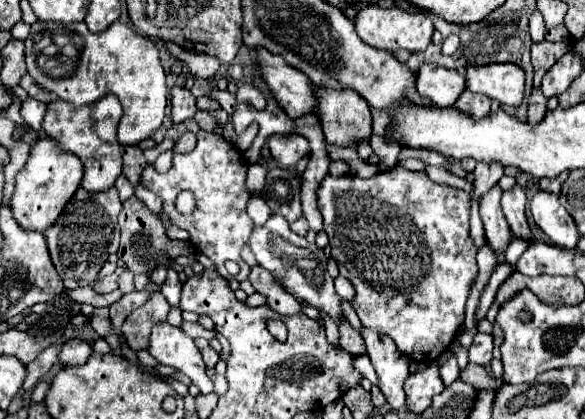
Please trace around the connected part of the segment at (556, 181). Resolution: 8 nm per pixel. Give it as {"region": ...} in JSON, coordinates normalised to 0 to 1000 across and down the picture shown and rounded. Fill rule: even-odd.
{"region":[[[962,411],[962,415],[949,420],[949,425],[925,425],[925,430],[921,430],[921,444],[925,444],[925,453],[935,453],[935,458],[945,458],[945,463],[956,463],[962,434],[969,430],[969,420],[973,420],[973,411]]]}

